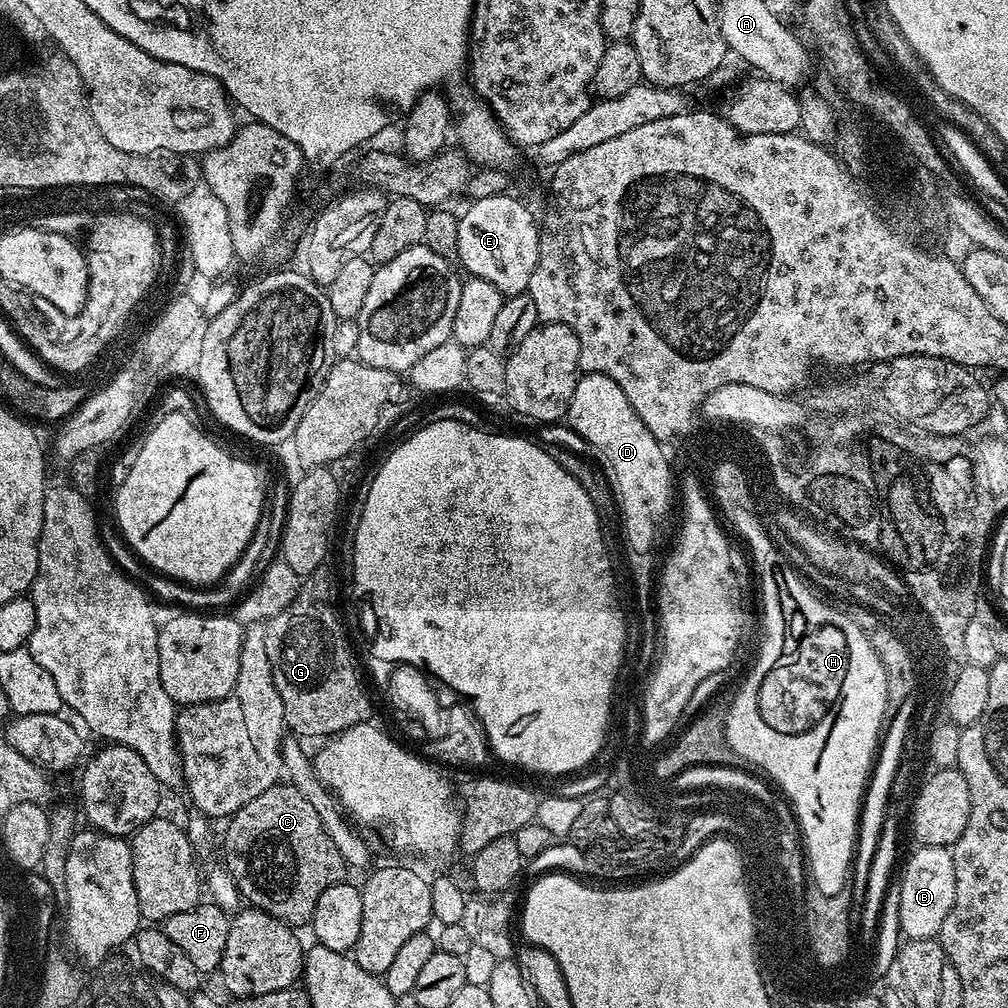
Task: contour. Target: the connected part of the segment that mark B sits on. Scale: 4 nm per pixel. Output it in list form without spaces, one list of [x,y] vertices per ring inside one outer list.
[[[920,846],[915,850],[900,876],[900,901],[894,913],[899,920],[899,931],[908,940],[931,940],[939,937],[942,922],[946,922],[946,914],[954,906],[954,858],[949,849],[938,846]]]

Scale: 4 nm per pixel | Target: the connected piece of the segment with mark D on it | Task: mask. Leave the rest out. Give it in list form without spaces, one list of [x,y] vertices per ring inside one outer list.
[[[584,372],[577,379],[566,423],[581,436],[590,452],[592,448],[595,463],[612,489],[617,506],[624,503],[618,515],[626,521],[626,536],[632,540],[634,553],[634,574],[644,586],[648,548],[654,546],[654,522],[664,520],[668,507],[674,504],[674,468],[668,465],[665,445],[638,418],[634,406],[630,406],[630,398],[622,394],[622,386],[614,378],[606,378],[606,374]]]

